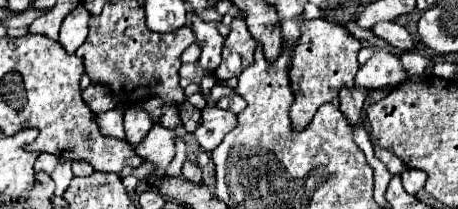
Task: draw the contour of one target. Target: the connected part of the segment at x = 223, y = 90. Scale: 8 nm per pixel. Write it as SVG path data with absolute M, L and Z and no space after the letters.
M215 85L214 88L210 91L210 93L205 96L206 102L208 105L216 104L216 102L222 98L222 96L230 95L235 93L234 89L230 89L228 87L224 87L221 85Z

